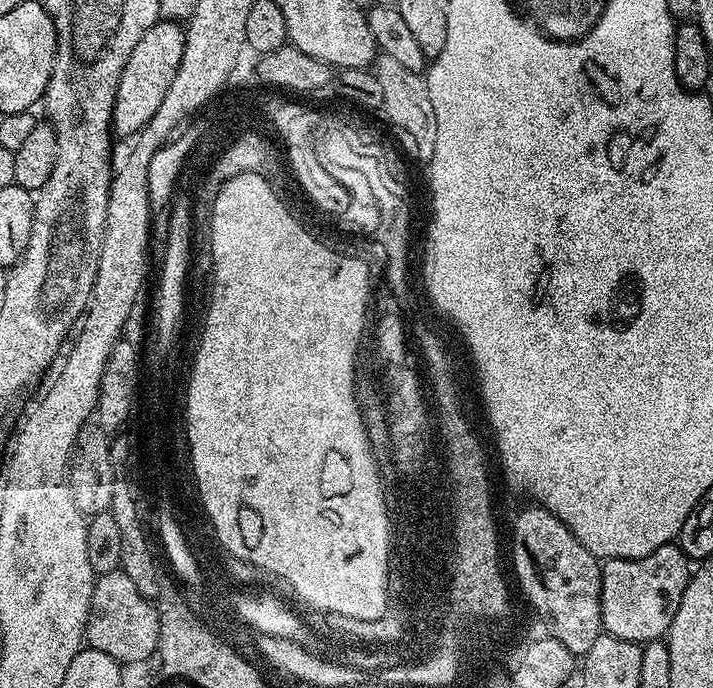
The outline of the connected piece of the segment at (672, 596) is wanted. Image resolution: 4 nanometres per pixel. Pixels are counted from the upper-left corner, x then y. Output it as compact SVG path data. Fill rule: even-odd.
M675 543L658 546L658 550L646 558L603 561L600 573L600 605L604 632L607 635L641 646L667 637L668 627L674 622L674 614L678 614L682 594L686 594L690 579L690 561L679 546Z

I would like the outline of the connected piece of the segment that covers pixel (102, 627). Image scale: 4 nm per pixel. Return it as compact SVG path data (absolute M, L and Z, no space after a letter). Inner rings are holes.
M117 570L96 577L88 607L88 624L84 628L87 647L110 654L122 666L157 655L159 646L159 610L151 599L138 592L138 587Z

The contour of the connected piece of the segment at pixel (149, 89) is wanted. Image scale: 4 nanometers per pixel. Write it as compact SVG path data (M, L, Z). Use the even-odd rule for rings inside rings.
M161 19L134 46L134 54L130 54L130 62L126 62L126 70L122 70L122 78L118 78L118 94L114 98L112 111L112 130L117 137L135 137L158 114L158 106L162 106L162 98L166 98L166 90L170 90L170 82L174 82L174 74L178 74L178 66L182 62L185 29L179 23Z

